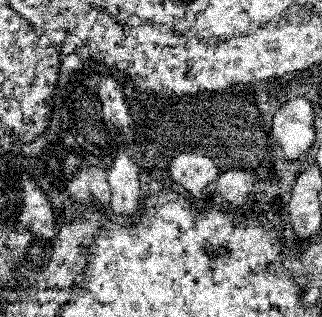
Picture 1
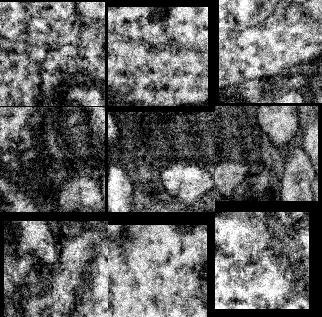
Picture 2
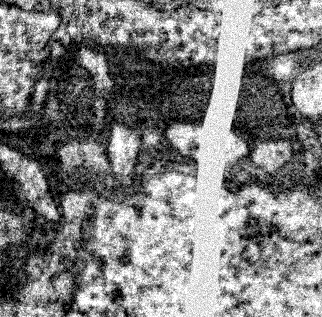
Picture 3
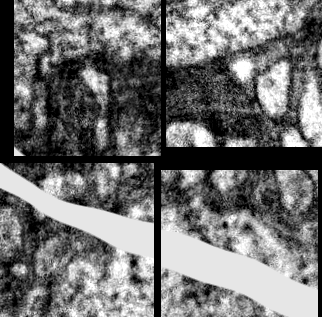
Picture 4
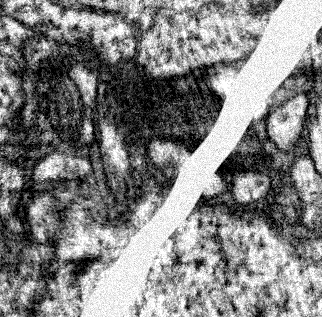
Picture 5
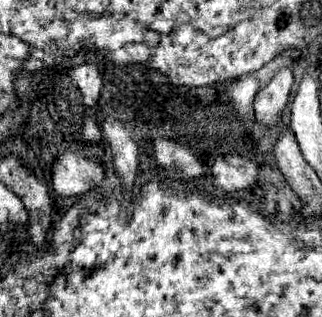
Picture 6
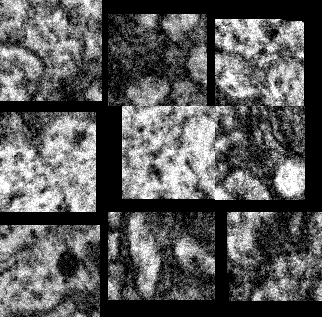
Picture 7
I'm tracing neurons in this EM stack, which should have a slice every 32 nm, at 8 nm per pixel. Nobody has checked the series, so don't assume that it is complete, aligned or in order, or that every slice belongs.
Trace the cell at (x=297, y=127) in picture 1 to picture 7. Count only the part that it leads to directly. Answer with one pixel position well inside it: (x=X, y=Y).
(x=179, y=21)

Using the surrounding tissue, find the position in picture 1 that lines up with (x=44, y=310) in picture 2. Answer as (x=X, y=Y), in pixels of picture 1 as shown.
(x=39, y=283)

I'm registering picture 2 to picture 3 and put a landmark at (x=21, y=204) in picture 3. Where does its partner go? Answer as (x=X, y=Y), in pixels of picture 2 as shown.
(x=20, y=243)

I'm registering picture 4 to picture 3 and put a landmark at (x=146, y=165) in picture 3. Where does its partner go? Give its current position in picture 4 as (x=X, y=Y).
(x=127, y=197)

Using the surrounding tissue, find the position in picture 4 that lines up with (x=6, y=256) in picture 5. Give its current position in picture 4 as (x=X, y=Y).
(x=4, y=293)

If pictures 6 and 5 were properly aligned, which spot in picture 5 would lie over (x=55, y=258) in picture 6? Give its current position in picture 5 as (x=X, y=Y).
(x=33, y=245)

